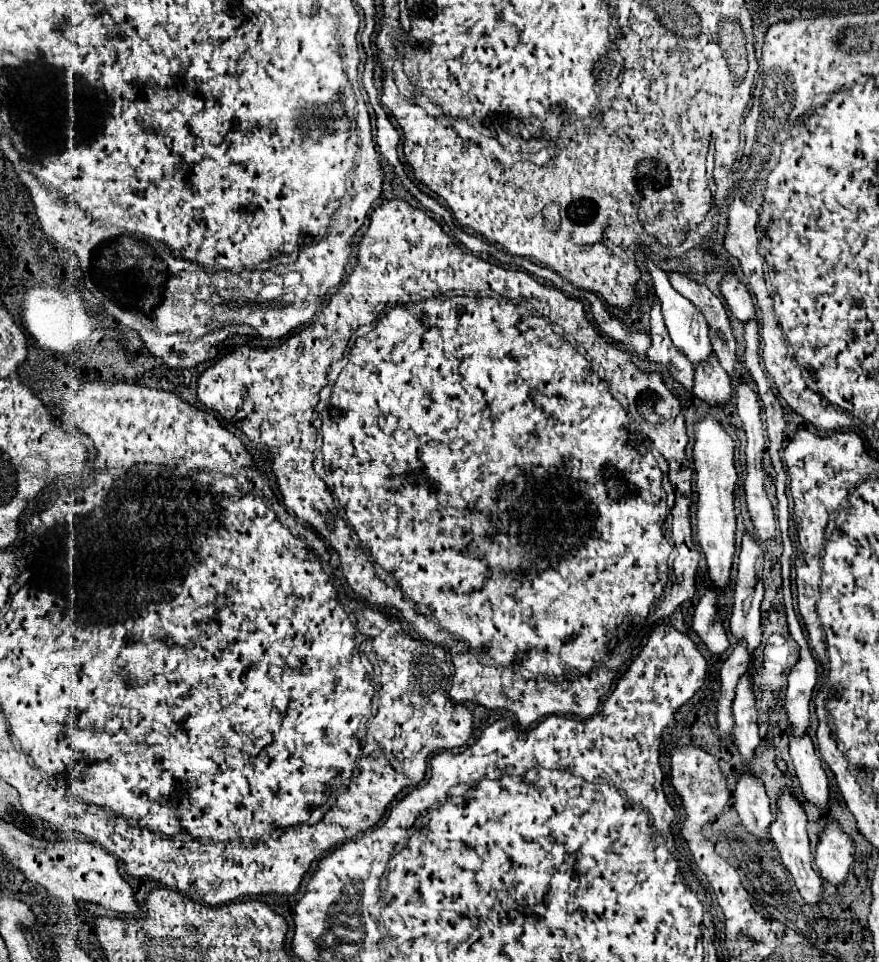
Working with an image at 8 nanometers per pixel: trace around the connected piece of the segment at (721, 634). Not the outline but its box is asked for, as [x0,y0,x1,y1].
[693,589,729,655]

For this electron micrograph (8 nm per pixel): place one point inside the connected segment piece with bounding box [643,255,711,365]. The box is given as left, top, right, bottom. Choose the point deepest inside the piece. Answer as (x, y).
(689, 331)

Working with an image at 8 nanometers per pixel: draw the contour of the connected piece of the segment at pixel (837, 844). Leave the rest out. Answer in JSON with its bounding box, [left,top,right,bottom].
[815,821,855,885]

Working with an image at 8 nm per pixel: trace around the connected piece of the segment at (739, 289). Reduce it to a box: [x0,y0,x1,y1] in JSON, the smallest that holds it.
[719,273,755,323]

